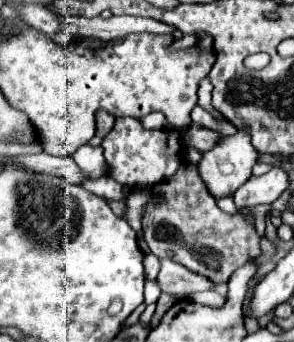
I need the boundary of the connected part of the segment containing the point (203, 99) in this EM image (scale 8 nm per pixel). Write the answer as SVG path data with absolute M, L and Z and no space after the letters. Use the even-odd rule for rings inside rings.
M204 79L204 81L200 83L200 89L198 89L198 105L200 105L200 107L204 107L208 113L212 113L212 117L226 121L226 119L224 119L224 115L222 115L222 113L218 113L218 111L210 105L210 93L212 93L212 85L210 85L210 81L208 81L208 79Z

